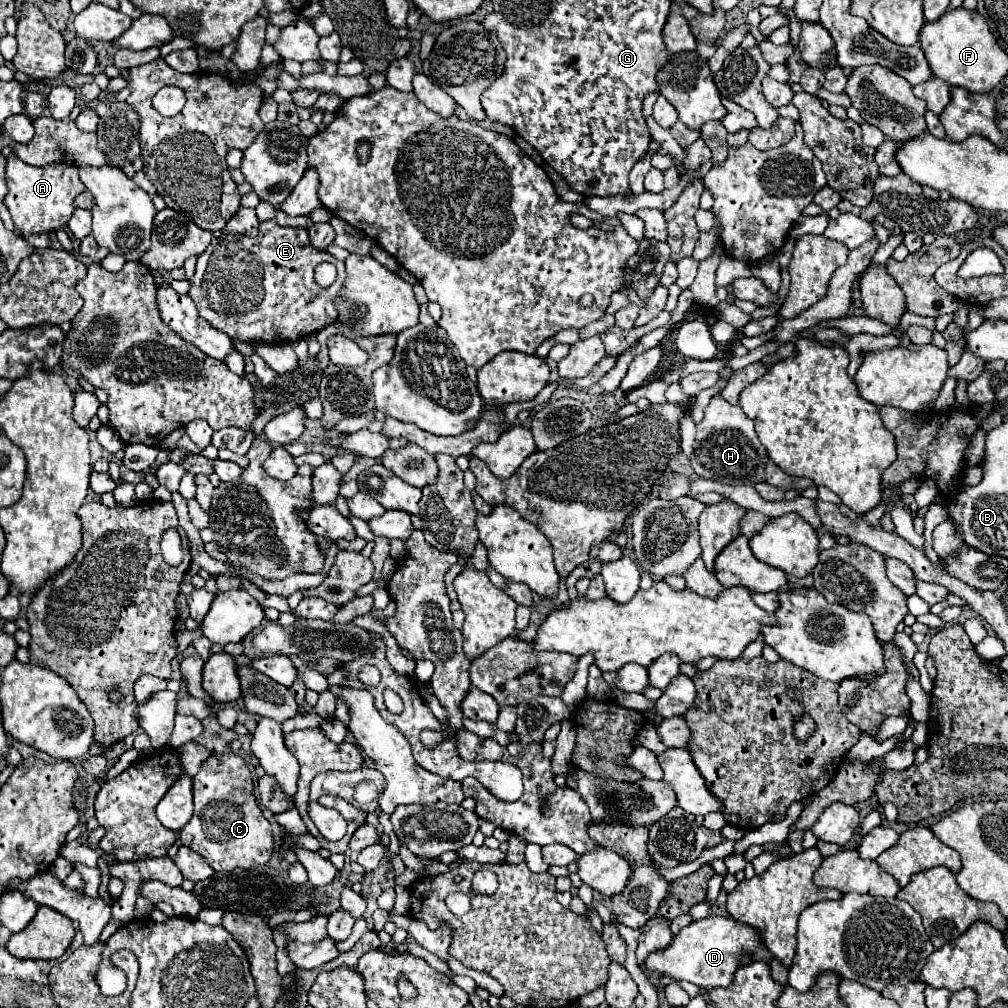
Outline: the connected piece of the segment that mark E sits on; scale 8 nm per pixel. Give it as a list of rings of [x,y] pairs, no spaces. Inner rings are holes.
[[[266,221],[260,223],[260,233],[256,237],[234,233],[214,237],[208,249],[198,257],[196,273],[188,281],[188,295],[202,319],[214,329],[226,331],[230,337],[248,343],[286,343],[288,339],[318,333],[334,323],[338,315],[334,297],[342,289],[344,279],[344,261],[314,249],[306,229],[290,229],[280,227],[276,221]],[[324,261],[338,269],[336,281],[326,289],[314,281],[314,267]]]

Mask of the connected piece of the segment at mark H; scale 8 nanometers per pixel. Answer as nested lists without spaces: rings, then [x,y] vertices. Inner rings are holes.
[[[716,393],[704,409],[704,419],[696,423],[696,453],[688,461],[694,473],[704,479],[726,479],[734,485],[760,483],[768,459],[770,457],[754,431],[754,421],[748,419],[740,407],[730,405]]]

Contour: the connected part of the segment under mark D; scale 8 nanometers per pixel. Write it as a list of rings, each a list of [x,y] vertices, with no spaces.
[[[706,917],[684,927],[662,951],[648,955],[648,959],[644,961],[644,971],[654,971],[672,977],[674,981],[688,981],[700,989],[728,987],[738,969],[740,955],[750,955],[750,951],[758,945],[758,939],[758,931],[730,917]]]

